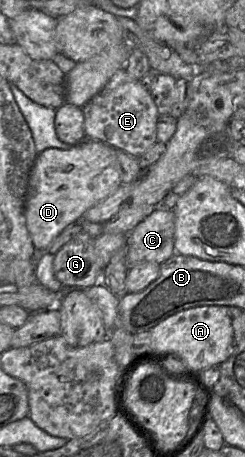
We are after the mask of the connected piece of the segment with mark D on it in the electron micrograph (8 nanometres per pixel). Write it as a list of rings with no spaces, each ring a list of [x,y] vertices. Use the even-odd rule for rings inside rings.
[[[83,140],[69,150],[49,148],[38,154],[30,171],[25,201],[26,226],[37,252],[44,252],[68,226],[80,221],[88,209],[111,195],[122,183],[116,169],[117,150],[103,142]]]

